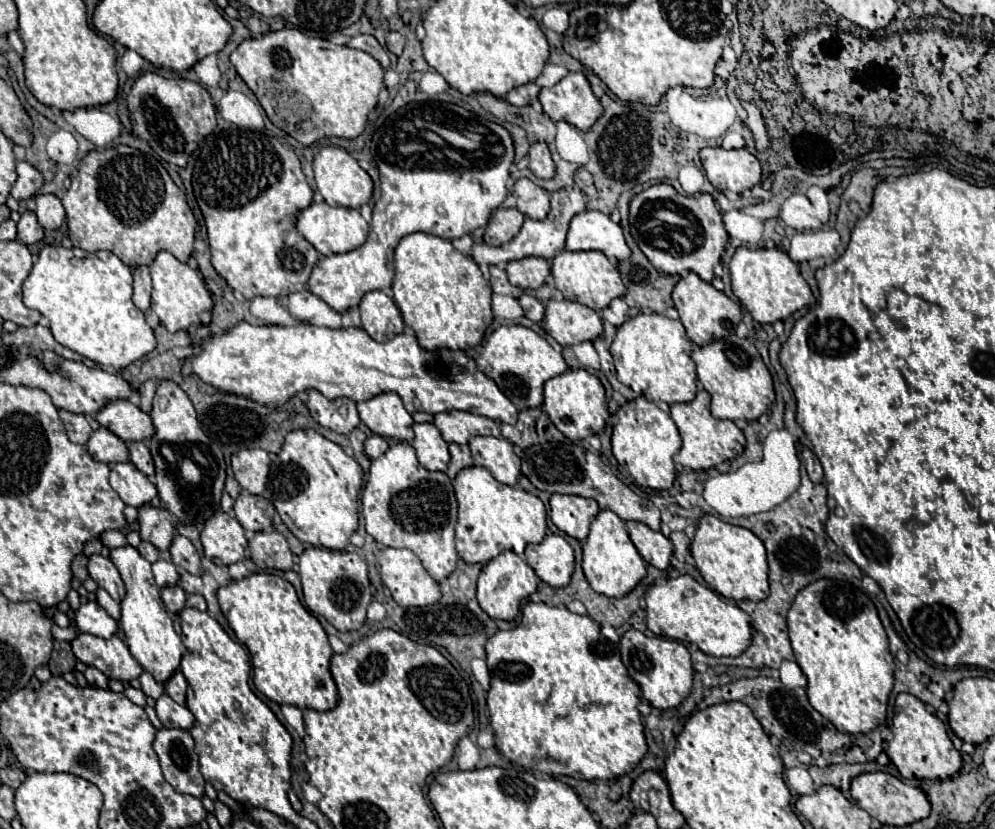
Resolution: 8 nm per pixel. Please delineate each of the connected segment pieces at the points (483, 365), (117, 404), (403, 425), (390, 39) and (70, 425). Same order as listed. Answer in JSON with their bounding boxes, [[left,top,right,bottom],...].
[[476,325,568,407],[94,399,154,443],[358,393,414,443],[386,31,404,55],[60,409,92,445]]

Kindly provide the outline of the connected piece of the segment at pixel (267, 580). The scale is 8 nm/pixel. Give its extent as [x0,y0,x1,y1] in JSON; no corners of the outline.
[218,573,338,711]

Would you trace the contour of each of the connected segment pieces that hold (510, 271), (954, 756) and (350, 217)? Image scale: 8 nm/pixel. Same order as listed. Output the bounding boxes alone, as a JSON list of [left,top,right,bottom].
[[506,257,550,289],[888,693,962,779],[298,191,368,255]]

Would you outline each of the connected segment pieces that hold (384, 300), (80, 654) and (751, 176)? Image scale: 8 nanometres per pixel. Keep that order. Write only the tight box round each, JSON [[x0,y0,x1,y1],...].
[[360,291,404,341],[70,633,144,683],[700,147,760,193]]

